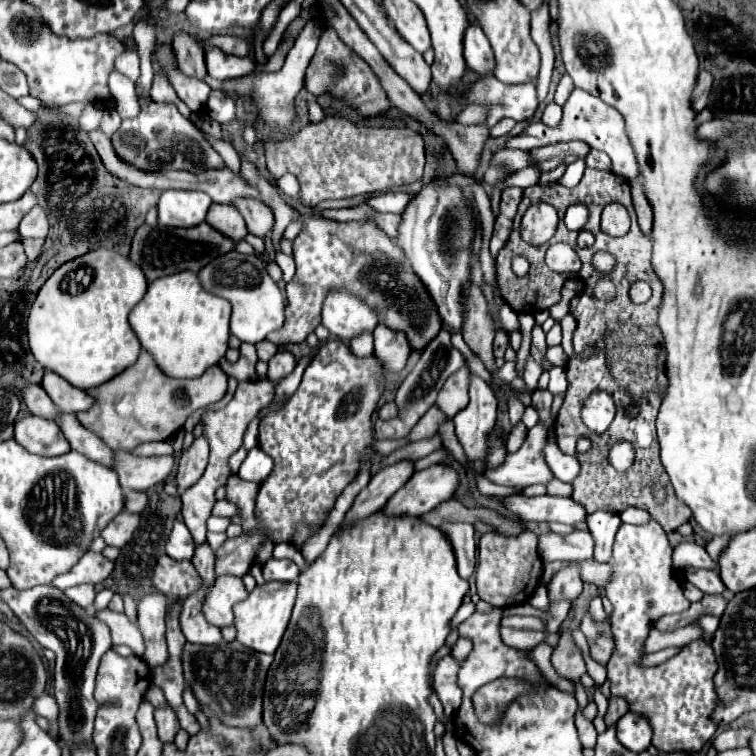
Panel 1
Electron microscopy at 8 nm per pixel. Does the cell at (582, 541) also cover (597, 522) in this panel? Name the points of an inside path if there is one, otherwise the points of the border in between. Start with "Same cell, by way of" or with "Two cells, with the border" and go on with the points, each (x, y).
Two cells, with the border (588, 529), (590, 530), (594, 540), (596, 540), (593, 559)

